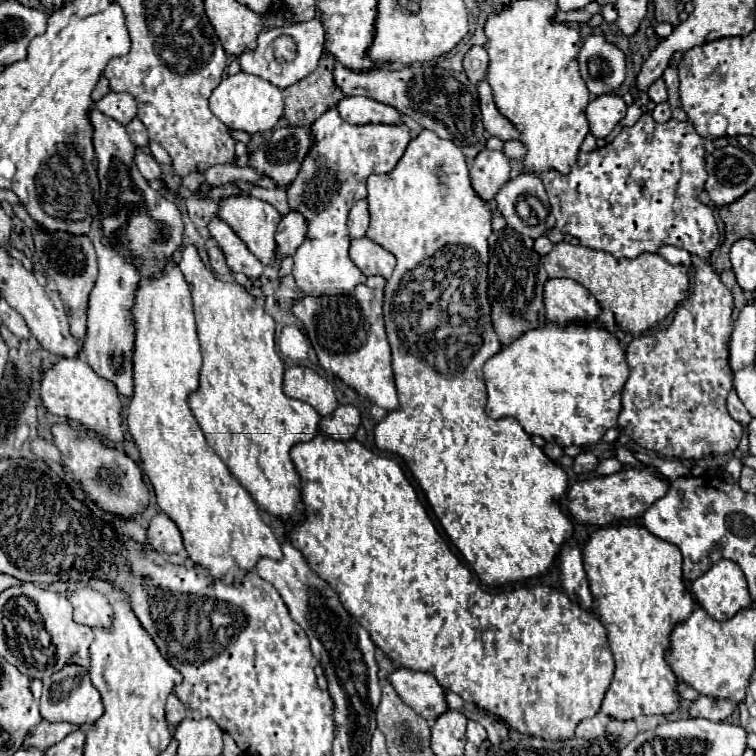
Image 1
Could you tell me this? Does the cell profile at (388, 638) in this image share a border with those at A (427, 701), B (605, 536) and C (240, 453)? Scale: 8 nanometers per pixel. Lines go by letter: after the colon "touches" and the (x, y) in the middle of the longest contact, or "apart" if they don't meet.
A: touches (425, 672)
B: touches (611, 652)
C: touches (299, 479)

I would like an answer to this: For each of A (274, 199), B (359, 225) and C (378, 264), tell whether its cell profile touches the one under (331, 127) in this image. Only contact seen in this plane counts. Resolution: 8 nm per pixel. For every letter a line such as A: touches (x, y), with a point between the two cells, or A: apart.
A: touches (287, 197)
B: touches (347, 217)
C: touches (355, 263)

